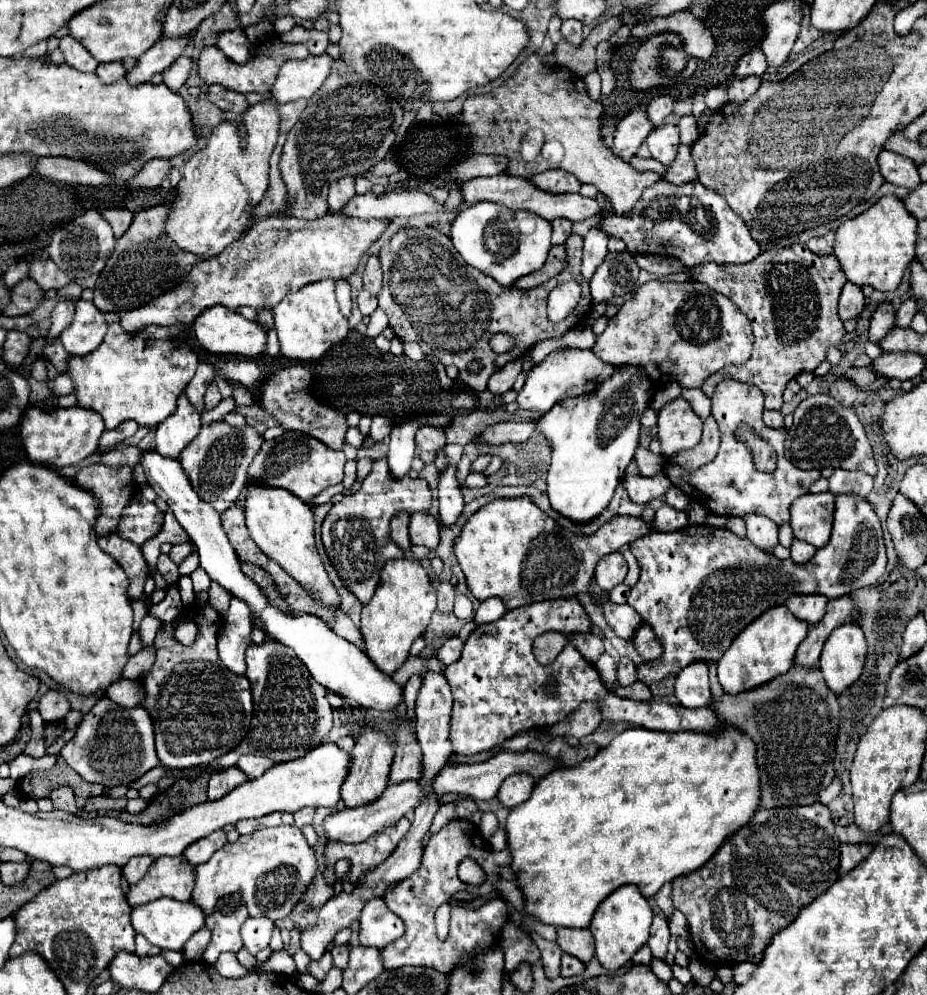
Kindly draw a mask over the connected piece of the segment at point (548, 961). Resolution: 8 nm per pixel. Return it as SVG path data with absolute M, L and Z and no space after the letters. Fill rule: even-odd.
M531 935L531 937L533 937L533 941L537 943L537 947L541 951L541 961L543 961L543 969L545 969L547 979L557 979L563 951L559 949L557 943L549 943L549 941L545 941L539 935Z

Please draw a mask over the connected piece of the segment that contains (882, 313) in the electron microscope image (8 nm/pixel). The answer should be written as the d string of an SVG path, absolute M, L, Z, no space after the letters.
M887 301L879 303L873 317L871 317L871 327L869 327L869 339L873 343L879 343L883 339L883 335L893 327L893 319L895 319L895 307Z

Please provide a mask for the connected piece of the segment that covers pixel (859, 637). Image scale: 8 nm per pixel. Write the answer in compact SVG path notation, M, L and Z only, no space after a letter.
M843 623L833 629L821 651L819 669L833 693L841 693L859 679L867 655L867 641L859 623Z

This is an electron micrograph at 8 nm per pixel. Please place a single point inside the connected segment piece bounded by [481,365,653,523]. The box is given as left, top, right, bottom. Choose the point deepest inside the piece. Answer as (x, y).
(585, 469)

